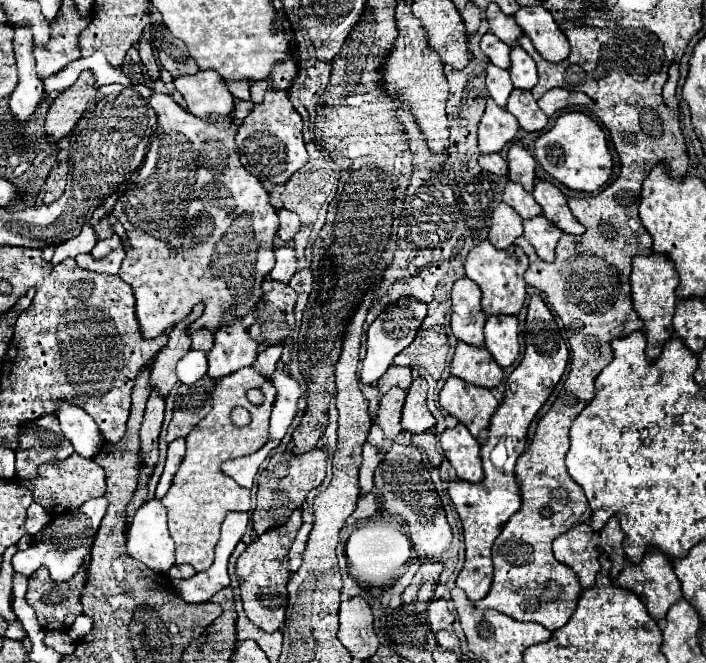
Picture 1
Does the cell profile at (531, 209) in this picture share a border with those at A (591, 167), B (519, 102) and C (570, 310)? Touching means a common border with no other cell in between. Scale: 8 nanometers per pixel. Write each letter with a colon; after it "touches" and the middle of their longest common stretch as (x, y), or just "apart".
A: apart
B: apart
C: apart

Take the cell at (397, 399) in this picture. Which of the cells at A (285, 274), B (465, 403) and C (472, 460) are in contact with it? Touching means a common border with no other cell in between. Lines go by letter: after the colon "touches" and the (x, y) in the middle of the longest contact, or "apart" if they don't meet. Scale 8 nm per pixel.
A: apart
B: apart
C: apart

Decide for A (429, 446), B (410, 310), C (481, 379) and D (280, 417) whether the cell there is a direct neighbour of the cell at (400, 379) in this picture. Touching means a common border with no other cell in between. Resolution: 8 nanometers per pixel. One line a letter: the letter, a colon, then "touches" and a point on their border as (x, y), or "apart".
A: apart
B: touches (383, 374)
C: apart
D: apart

